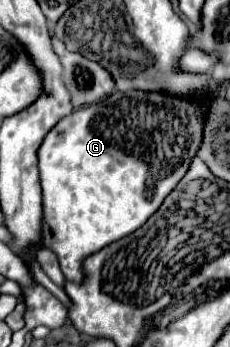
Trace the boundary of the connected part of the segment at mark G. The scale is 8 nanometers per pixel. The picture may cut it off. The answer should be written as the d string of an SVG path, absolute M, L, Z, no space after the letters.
M114 91L100 103L72 111L48 131L38 149L44 207L38 245L50 247L56 253L66 281L82 283L86 257L134 233L160 209L164 199L176 189L190 169L190 161L194 157L192 143L202 141L200 131L204 129L206 115L210 113L208 103L212 99L214 91L198 91L192 99L182 95L172 97L164 91Z

